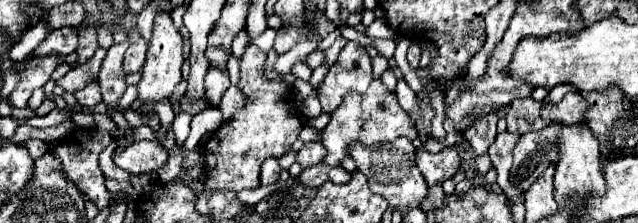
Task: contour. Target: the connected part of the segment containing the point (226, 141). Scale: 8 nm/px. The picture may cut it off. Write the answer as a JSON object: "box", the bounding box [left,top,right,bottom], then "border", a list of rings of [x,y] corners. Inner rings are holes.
{"box":[205,45,303,191],"border":[[[247,45],[239,59],[239,89],[245,95],[245,107],[229,121],[225,121],[205,143],[207,181],[205,187],[213,191],[241,191],[259,185],[259,167],[267,157],[283,157],[291,151],[303,125],[299,117],[291,117],[289,102],[293,87],[287,81],[269,81],[263,75],[265,53],[255,45]]]}

